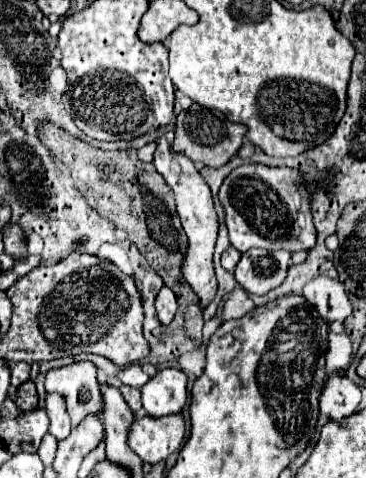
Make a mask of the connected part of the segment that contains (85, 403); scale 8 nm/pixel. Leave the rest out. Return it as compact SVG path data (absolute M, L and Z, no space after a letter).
M90 361L48 371L46 391L60 393L66 399L72 427L78 427L78 423L88 415L100 415L104 411L102 391L96 381L96 367Z

